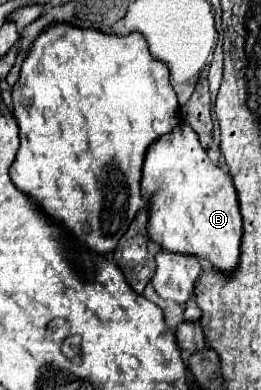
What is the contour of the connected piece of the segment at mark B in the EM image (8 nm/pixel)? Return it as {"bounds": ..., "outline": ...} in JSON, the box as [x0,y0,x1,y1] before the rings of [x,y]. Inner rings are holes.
{"bounds":[142,125,242,273],"outline":[[[176,125],[148,147],[142,169],[142,197],[148,201],[148,235],[162,249],[206,257],[224,273],[236,269],[242,237],[238,193],[228,169],[210,161],[190,125]]]}

